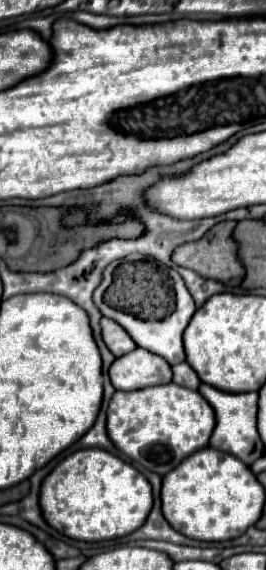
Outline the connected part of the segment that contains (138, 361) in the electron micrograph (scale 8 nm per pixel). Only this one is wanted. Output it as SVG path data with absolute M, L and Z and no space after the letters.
M135 348L135 352L129 352L111 364L109 376L117 390L139 390L157 384L169 384L171 366L161 356L143 348Z

